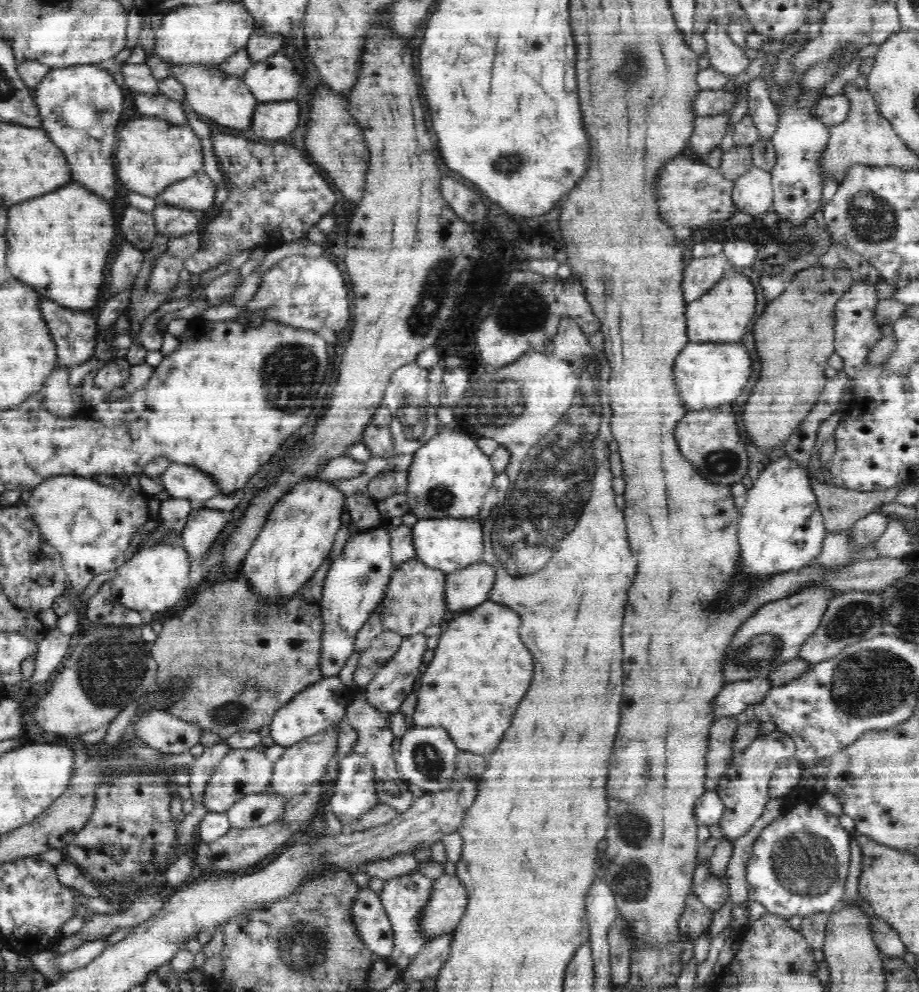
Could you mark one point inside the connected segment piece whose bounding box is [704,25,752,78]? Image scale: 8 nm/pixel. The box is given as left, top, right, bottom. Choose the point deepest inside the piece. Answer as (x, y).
(725, 56)

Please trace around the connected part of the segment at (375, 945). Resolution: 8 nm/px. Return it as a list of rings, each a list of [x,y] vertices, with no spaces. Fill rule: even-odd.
[[[360,888],[352,911],[361,945],[376,955],[389,958],[394,950],[395,933],[381,898],[371,889]]]

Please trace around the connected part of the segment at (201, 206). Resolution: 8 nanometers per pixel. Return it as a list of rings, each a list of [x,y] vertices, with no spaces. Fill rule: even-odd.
[[[205,172],[175,182],[156,195],[158,204],[175,209],[192,210],[198,213],[208,209],[216,194],[216,185]]]

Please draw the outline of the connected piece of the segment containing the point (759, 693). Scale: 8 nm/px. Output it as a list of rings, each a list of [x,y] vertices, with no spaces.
[[[768,676],[728,682],[716,698],[716,720],[737,716],[748,706],[762,702],[772,687]]]

